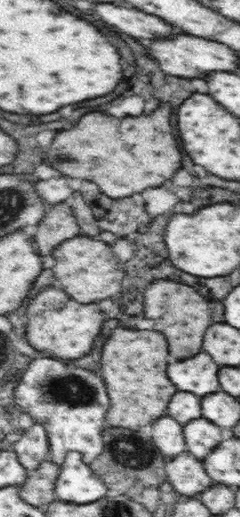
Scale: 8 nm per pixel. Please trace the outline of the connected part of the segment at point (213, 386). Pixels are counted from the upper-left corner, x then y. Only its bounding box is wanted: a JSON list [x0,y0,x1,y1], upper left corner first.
[167,353,221,398]

